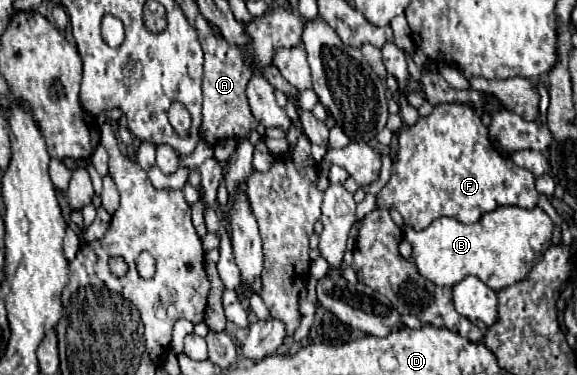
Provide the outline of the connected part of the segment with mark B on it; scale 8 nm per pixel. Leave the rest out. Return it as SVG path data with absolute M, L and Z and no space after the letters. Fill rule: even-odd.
M500 206L474 224L438 218L424 230L406 230L406 240L414 248L412 258L418 272L436 286L454 286L466 274L474 274L492 290L500 290L526 278L538 262L538 256L550 248L552 230L554 224L542 208L526 210L518 206Z

